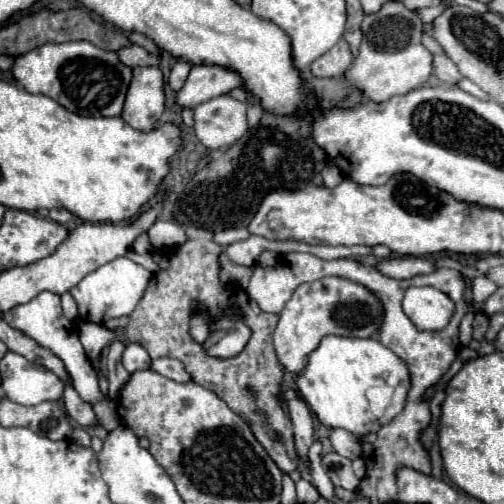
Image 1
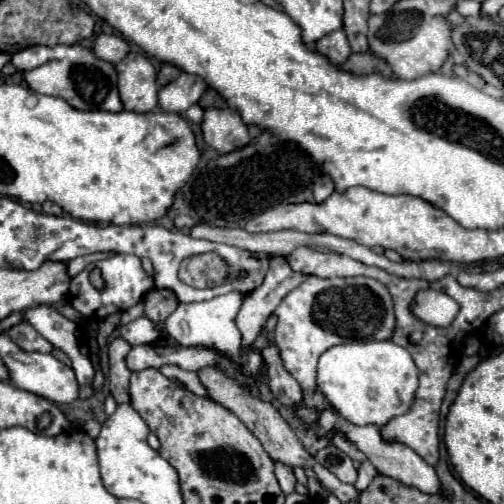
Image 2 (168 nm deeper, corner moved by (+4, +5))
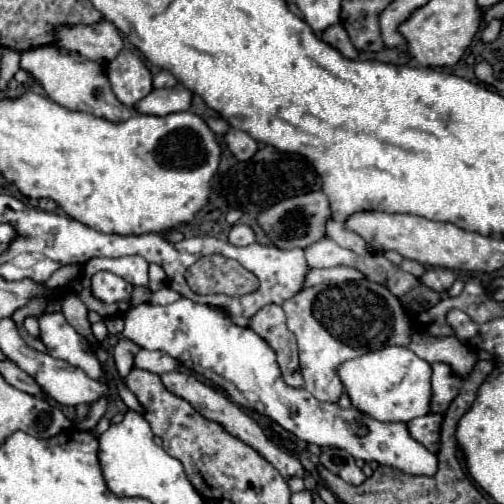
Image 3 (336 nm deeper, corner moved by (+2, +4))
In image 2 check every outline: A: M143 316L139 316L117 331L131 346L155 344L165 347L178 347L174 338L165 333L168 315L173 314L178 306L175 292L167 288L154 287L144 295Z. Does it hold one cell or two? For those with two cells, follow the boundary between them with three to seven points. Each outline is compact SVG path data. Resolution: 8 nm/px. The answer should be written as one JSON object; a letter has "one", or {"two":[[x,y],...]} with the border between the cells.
{"A":{"two":[[143,316],[147,317],[155,325],[158,331],[157,342]]}}

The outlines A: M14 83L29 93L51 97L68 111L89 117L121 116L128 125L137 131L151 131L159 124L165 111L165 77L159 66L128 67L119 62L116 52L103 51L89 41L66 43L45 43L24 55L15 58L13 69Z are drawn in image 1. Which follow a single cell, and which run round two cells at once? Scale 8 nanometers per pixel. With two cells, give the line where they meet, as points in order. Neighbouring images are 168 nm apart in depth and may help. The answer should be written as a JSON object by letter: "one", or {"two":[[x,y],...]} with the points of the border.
{"A":{"two":[[132,68],[131,78],[124,95],[121,115]]}}

